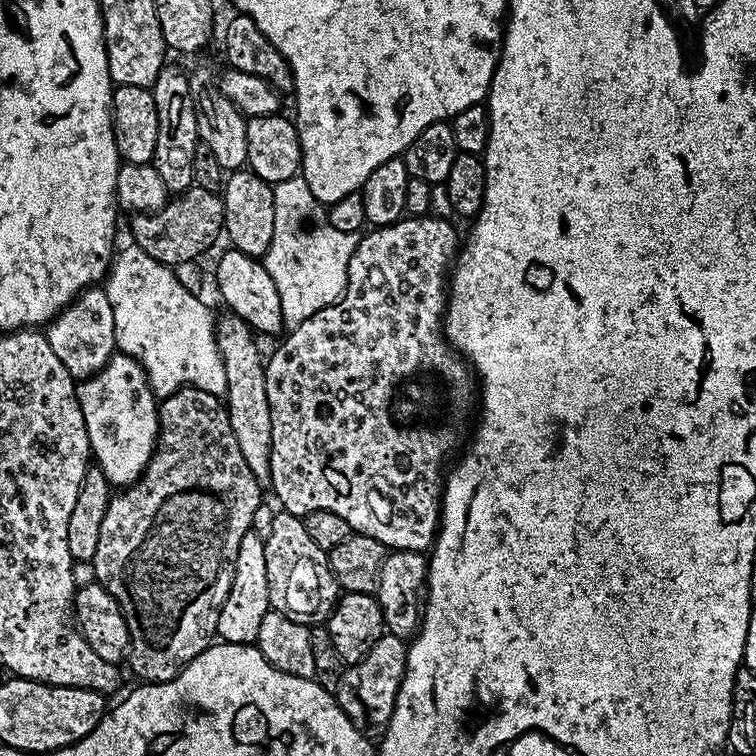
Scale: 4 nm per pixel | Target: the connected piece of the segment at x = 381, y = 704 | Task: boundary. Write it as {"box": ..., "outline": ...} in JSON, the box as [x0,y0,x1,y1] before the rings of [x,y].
{"box":[334,634,408,738],"outline":[[[385,634],[370,646],[370,650],[357,664],[347,665],[341,671],[340,681],[334,685],[336,705],[354,722],[363,736],[379,738],[388,729],[394,714],[394,702],[398,698],[400,683],[406,670],[408,644],[402,638]]]}

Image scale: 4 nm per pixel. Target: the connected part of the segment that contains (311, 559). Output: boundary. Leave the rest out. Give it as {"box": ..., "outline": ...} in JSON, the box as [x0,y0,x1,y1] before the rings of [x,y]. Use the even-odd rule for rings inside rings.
{"box":[264,511,338,625],"outline":[[[277,511],[274,526],[270,526],[270,538],[264,540],[264,549],[271,611],[286,614],[286,618],[294,618],[294,622],[323,625],[338,599],[338,585],[328,564],[328,554],[306,534],[303,519],[291,512]]]}

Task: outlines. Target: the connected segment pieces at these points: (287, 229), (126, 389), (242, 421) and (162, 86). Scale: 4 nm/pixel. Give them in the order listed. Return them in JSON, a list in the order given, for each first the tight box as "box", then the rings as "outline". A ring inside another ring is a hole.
[{"box":[262,174,357,325],"outline":[[[297,174],[273,187],[274,238],[270,250],[262,257],[264,268],[274,278],[282,302],[285,325],[306,322],[310,314],[335,304],[348,284],[350,258],[356,249],[357,233],[342,234],[328,221],[325,205],[314,198],[303,175]]]},{"box":[79,354,160,486],"outline":[[[117,354],[96,376],[79,385],[80,409],[88,427],[88,447],[95,463],[104,471],[113,486],[127,486],[136,483],[150,462],[152,451],[156,448],[156,435],[160,432],[158,397],[148,385],[144,367],[132,356]]]},{"box":[216,314,272,486],"outline":[[[224,314],[216,320],[216,351],[226,366],[226,407],[230,418],[230,430],[234,430],[234,438],[238,442],[238,450],[242,450],[242,458],[246,466],[250,466],[250,474],[262,486],[271,485],[270,450],[272,449],[272,419],[270,418],[270,402],[266,398],[266,378],[264,377],[265,357],[260,357],[260,348],[256,345],[257,337],[253,329],[242,318]]]},{"box":[151,62,201,194],"outline":[[[168,62],[151,86],[154,102],[158,106],[158,146],[154,146],[154,158],[151,164],[154,170],[158,170],[170,194],[179,194],[193,187],[194,154],[197,146],[201,144],[196,104],[192,101],[188,77],[187,71],[183,72],[178,65]]]}]

